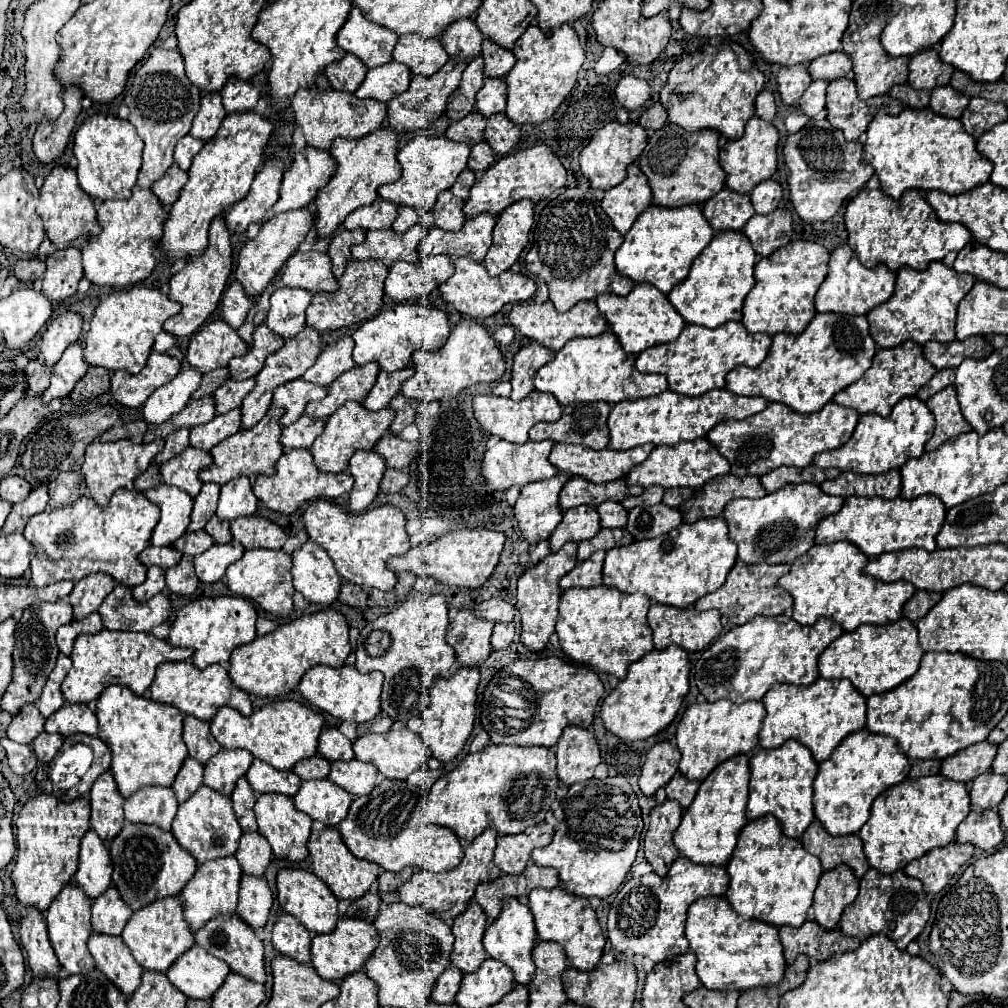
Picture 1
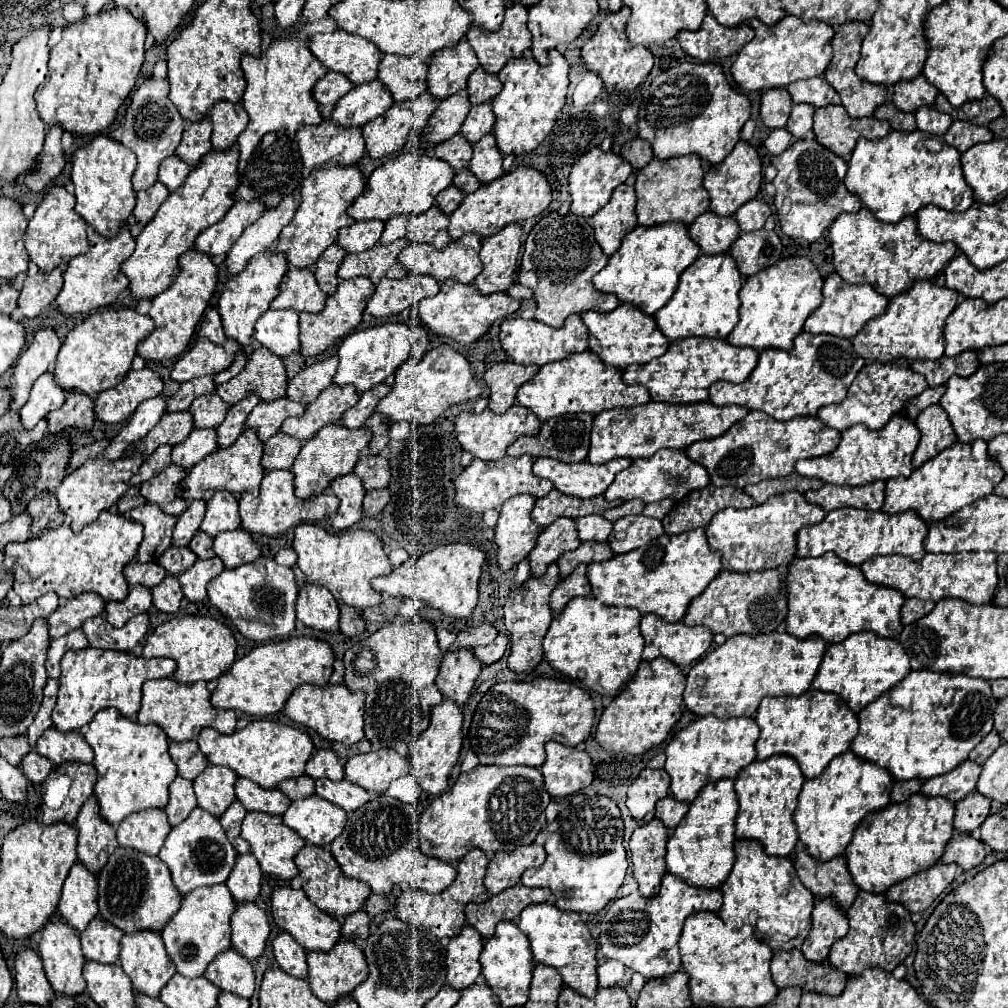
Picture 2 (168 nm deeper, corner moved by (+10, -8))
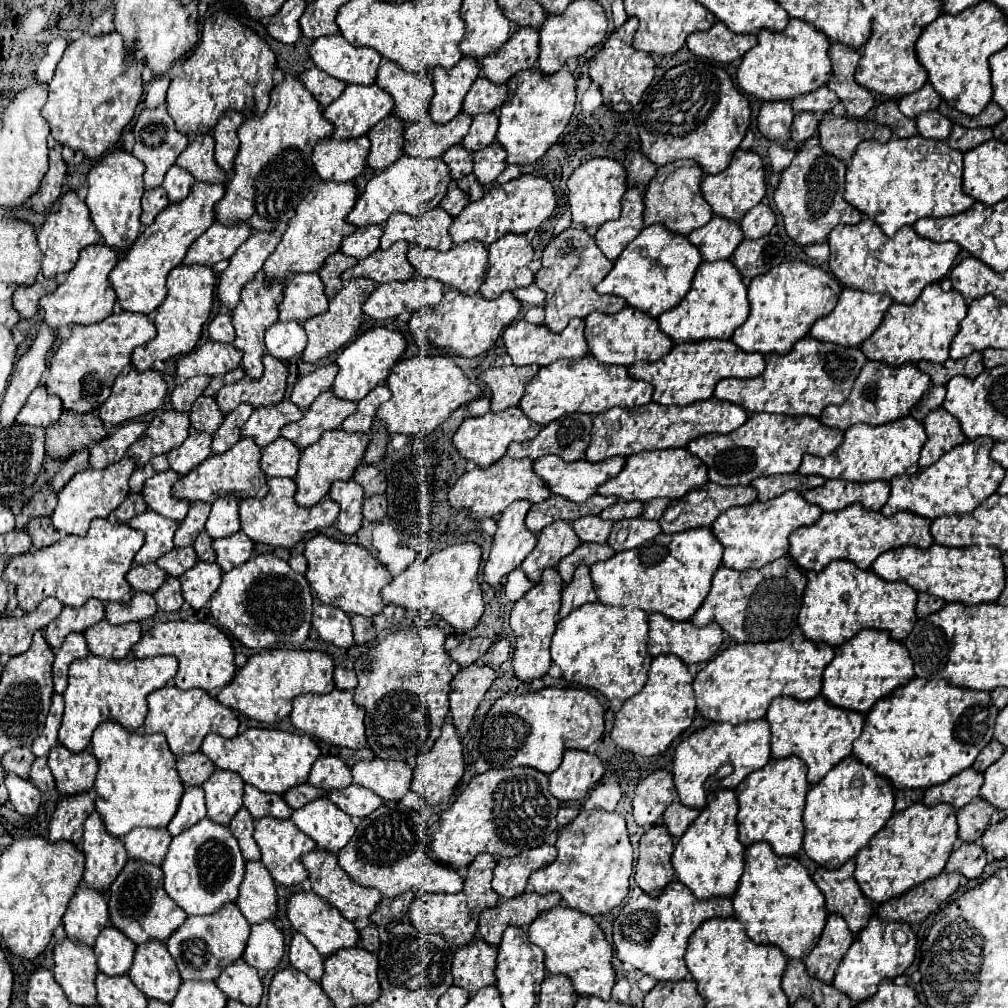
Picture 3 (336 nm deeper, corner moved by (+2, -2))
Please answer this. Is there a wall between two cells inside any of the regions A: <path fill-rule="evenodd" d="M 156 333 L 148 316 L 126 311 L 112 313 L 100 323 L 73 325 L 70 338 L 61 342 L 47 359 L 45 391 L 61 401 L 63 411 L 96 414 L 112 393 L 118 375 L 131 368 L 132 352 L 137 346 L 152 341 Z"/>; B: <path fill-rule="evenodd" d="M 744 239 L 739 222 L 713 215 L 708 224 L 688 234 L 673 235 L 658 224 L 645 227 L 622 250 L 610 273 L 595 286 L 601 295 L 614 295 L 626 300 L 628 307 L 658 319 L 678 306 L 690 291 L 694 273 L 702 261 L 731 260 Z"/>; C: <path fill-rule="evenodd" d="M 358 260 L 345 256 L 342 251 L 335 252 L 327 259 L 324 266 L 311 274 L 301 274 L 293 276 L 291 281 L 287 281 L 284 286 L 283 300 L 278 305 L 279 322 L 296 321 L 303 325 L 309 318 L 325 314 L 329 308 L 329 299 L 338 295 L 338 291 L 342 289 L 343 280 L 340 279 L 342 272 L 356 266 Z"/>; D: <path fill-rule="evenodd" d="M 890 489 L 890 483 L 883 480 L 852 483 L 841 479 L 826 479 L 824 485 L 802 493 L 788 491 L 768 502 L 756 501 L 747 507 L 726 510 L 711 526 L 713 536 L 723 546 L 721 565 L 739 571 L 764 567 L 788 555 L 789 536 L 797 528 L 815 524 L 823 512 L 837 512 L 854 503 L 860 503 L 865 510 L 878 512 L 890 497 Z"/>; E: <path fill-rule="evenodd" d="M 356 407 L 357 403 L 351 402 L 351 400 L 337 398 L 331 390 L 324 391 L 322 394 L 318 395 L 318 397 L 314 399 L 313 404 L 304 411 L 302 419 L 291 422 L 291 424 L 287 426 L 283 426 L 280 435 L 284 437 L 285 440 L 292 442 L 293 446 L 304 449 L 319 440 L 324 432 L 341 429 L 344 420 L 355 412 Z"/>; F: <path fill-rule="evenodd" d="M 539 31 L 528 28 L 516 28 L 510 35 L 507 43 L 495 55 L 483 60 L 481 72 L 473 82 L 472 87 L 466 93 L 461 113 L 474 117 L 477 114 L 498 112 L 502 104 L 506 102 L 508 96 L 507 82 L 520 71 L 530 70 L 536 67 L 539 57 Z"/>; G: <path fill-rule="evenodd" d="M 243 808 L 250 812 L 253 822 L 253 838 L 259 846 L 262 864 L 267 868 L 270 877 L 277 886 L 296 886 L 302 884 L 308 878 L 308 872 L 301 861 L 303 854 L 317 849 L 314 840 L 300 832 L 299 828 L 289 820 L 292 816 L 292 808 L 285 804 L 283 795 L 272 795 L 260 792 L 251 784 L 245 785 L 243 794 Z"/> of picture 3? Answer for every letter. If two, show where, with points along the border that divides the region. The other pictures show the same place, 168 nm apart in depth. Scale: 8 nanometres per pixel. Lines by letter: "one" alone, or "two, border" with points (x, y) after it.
A: one
B: two, border (687, 237), (696, 249), (703, 260)
C: two, border (317, 273), (323, 286), (323, 292), (328, 299)
D: two, border (802, 493), (804, 499), (815, 504), (823, 511)
E: one
F: two, border (480, 75), (487, 77), (494, 83), (506, 85)
G: two, border (288, 819), (263, 816), (255, 820)

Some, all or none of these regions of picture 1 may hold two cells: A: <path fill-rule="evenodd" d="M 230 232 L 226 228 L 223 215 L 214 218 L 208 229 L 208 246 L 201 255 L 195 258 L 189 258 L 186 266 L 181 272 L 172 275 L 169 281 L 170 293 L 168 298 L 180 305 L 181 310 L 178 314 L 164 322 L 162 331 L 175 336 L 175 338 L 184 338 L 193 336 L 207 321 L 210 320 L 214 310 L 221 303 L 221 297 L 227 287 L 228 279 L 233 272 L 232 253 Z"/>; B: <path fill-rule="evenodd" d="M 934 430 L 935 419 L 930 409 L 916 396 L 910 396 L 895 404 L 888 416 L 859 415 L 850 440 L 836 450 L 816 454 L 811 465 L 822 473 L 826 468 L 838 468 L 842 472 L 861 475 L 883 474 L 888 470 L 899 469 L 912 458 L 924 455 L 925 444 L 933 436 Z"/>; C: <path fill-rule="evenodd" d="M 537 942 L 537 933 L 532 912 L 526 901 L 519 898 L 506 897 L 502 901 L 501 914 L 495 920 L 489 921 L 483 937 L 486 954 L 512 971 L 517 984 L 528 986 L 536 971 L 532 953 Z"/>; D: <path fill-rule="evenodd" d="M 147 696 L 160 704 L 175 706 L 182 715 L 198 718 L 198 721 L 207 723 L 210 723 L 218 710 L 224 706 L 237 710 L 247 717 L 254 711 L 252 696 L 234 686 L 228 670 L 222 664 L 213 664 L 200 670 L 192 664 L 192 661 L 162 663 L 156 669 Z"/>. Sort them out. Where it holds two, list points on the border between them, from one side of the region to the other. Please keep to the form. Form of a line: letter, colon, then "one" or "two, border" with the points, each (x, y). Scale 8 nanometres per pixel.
A: one
B: one
C: one
D: one

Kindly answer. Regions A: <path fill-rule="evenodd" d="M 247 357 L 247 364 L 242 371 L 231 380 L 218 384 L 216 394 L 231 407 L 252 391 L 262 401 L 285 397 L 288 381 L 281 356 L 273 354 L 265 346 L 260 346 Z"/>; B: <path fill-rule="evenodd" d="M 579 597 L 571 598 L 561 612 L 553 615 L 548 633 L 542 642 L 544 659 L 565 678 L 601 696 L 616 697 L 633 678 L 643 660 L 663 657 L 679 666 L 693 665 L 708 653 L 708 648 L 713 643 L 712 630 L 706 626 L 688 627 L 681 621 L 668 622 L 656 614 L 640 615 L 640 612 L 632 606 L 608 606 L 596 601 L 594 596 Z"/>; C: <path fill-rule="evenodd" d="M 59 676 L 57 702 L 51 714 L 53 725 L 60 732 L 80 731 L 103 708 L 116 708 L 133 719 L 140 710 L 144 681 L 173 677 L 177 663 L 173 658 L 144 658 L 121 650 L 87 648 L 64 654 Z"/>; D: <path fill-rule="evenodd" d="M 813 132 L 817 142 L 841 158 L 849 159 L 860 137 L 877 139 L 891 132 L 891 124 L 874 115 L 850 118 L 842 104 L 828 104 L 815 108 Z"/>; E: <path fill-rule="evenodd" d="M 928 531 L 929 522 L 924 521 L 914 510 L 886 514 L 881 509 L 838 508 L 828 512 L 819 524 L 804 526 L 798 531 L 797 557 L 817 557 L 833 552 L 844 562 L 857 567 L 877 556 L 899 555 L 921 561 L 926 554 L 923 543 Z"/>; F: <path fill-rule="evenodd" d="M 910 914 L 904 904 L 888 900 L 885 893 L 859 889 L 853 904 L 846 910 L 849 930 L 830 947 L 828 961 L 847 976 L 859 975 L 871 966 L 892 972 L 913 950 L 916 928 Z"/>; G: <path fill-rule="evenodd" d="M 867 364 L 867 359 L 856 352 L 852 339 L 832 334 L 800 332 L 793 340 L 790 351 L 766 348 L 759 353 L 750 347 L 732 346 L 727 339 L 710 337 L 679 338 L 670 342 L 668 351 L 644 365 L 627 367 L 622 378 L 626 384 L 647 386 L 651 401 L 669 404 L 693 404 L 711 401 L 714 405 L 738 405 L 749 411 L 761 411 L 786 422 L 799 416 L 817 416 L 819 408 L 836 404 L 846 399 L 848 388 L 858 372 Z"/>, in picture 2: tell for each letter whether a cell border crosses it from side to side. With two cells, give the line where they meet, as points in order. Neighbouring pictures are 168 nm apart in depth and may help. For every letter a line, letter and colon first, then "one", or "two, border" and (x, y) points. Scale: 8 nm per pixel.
A: one
B: two, border (641, 615), (638, 627), (644, 640), (641, 654), (643, 659)
C: one
D: one
E: one
F: one
G: two, border (759, 353), (755, 366), (743, 381), (715, 381), (708, 389), (709, 400)

